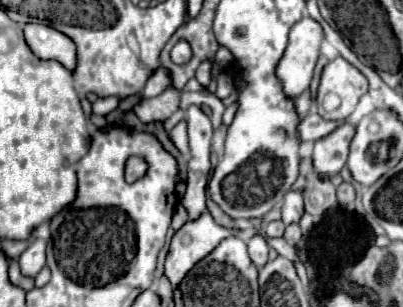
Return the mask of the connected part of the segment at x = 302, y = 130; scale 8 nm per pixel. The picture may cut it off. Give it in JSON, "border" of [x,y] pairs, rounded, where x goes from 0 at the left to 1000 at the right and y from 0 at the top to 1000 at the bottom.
{"border":[[[767,371],[747,391],[742,404],[742,450],[747,463],[782,463],[801,443],[811,443],[816,430],[826,430],[836,410],[846,410],[851,397],[811,397],[801,391],[792,371]]]}

